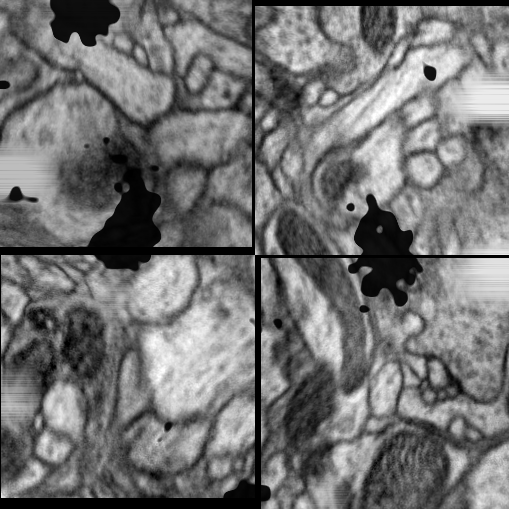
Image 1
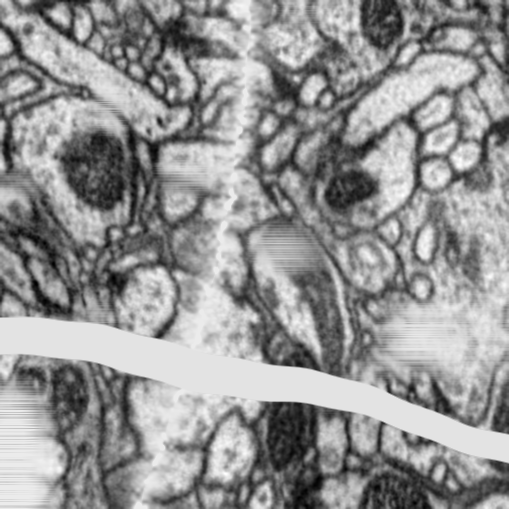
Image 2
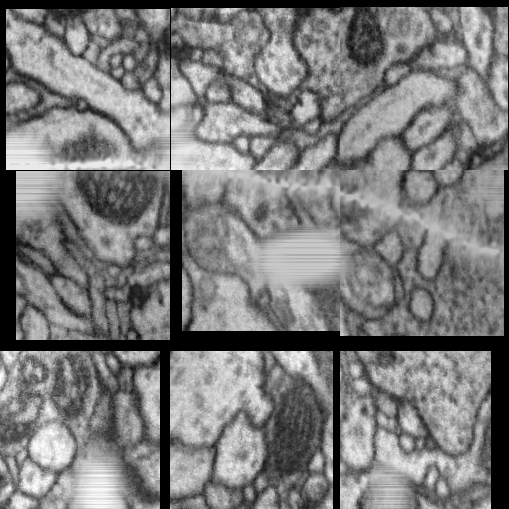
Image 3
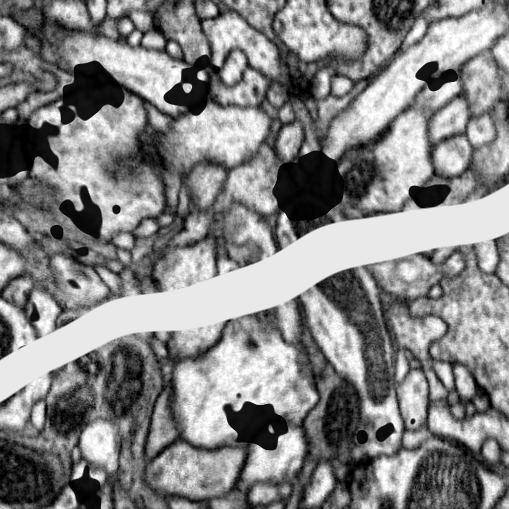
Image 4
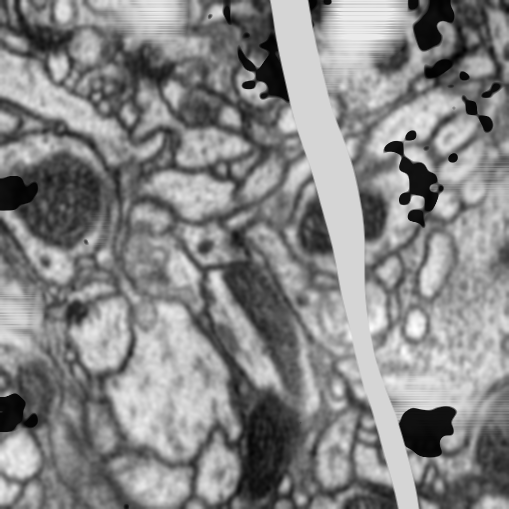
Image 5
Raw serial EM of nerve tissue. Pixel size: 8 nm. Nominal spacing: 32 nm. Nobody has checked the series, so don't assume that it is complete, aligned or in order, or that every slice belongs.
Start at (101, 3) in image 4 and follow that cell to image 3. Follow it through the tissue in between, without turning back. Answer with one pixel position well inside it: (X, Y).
(77, 38)

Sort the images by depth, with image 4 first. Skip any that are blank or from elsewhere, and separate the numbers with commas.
4, 1, 2, 3, 5

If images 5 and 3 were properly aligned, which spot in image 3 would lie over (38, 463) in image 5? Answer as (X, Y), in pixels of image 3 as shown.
(73, 452)

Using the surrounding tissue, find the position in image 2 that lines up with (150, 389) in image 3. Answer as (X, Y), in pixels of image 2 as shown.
(147, 402)

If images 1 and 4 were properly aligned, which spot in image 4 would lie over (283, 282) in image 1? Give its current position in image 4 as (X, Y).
(303, 305)

